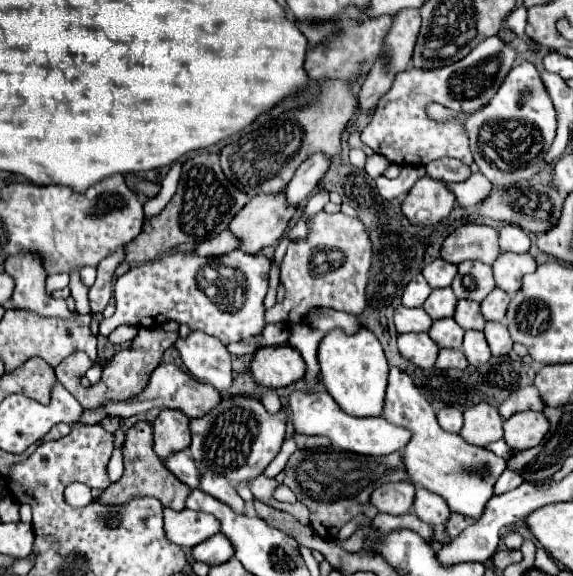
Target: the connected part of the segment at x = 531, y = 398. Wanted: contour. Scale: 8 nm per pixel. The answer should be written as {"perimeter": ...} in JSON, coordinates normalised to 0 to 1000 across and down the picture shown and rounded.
{"perimeter":[[[921,668],[921,672],[911,672],[904,679],[897,679],[873,707],[873,720],[880,727],[890,727],[890,720],[904,717],[904,714],[918,714],[918,710],[932,710],[932,714],[946,714],[953,703],[939,682],[939,675],[932,668]]]}

